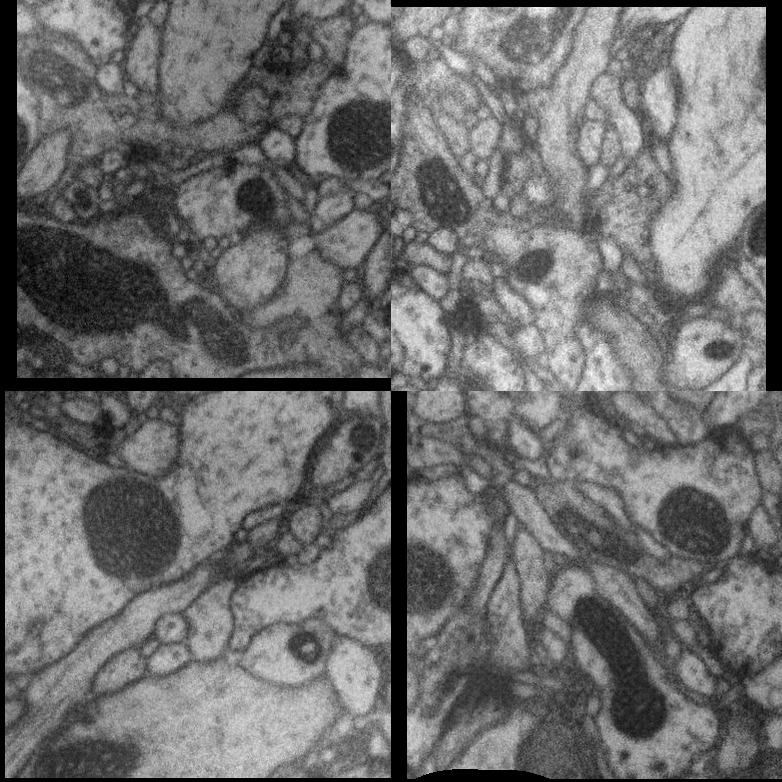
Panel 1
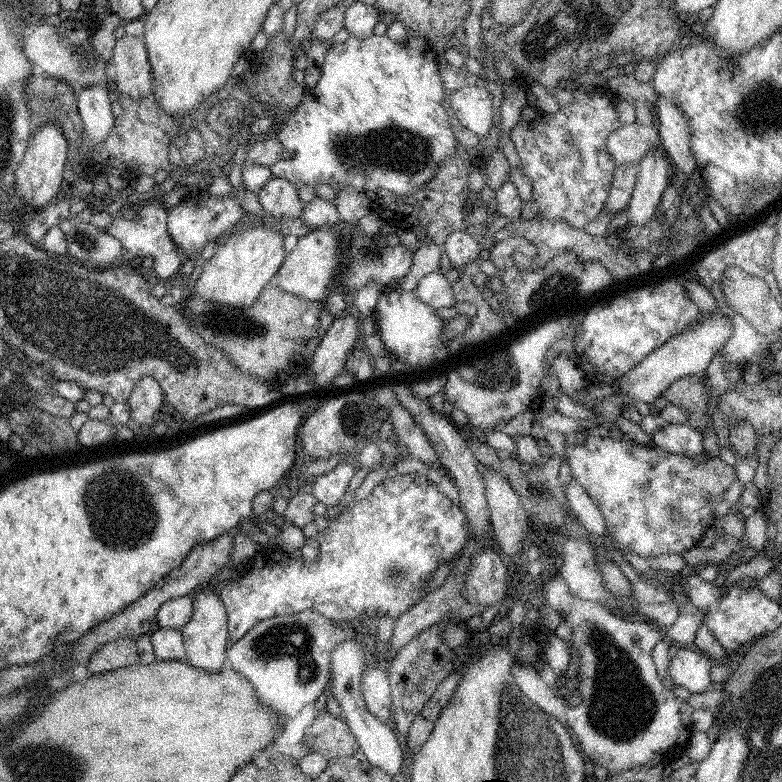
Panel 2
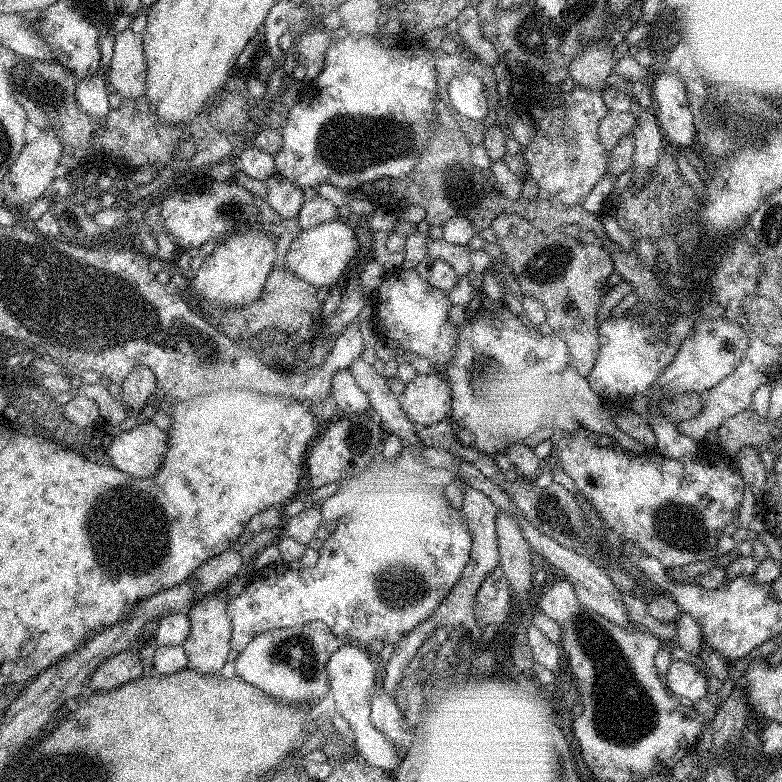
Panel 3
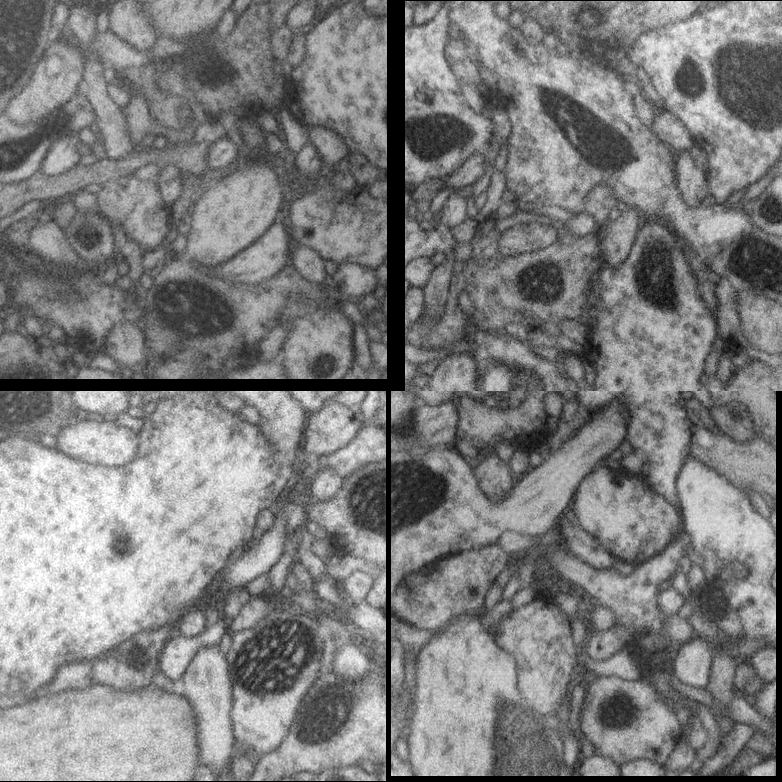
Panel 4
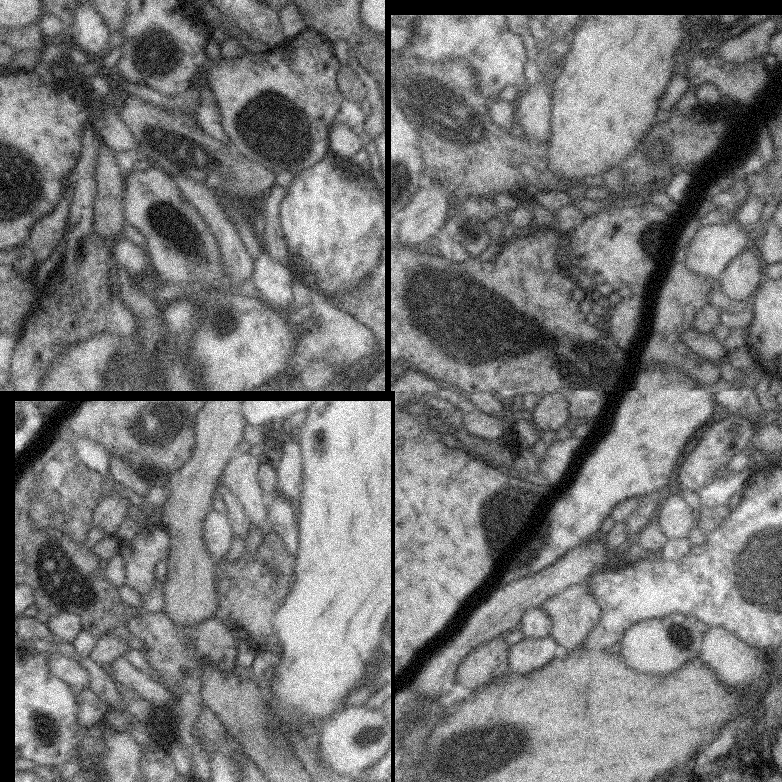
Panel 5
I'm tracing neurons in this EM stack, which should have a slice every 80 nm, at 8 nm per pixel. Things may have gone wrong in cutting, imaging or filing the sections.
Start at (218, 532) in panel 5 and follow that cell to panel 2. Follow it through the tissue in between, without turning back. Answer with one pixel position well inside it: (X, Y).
(629, 144)

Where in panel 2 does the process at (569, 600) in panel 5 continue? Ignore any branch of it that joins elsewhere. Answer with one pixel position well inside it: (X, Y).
(205, 637)

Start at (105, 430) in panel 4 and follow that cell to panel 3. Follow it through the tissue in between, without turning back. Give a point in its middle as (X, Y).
(140, 452)

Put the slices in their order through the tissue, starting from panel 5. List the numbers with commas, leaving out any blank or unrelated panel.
5, 1, 3, 2, 4

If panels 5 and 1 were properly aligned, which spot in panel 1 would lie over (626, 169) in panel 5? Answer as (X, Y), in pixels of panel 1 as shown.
(227, 124)

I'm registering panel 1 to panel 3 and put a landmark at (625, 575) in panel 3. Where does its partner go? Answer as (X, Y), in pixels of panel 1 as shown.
(640, 572)

